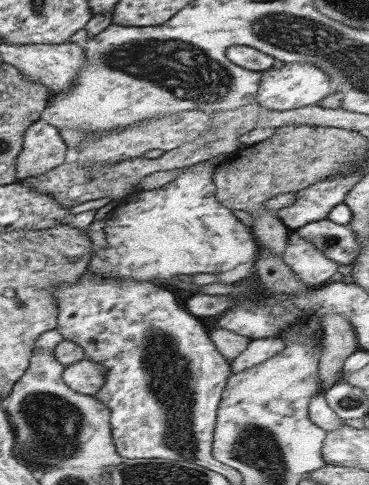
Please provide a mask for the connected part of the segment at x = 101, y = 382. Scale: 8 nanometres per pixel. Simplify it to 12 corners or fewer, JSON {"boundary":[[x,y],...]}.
{"boundary":[[93,360],[66,367],[72,389],[96,396],[107,382]]}

